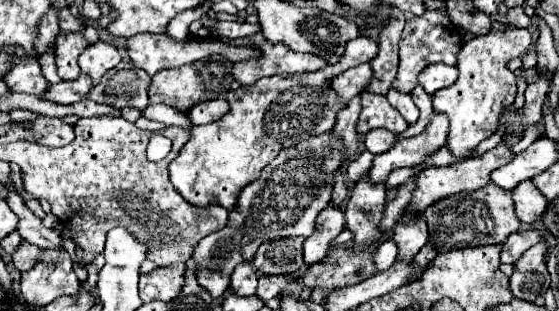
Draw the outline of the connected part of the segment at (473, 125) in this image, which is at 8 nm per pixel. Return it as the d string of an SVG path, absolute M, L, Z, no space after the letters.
M493 21L491 31L487 35L477 35L463 43L457 55L459 79L453 85L433 93L433 109L449 117L451 127L447 135L447 147L457 157L457 161L467 157L471 149L475 149L483 139L495 133L503 101L505 105L511 105L517 93L515 75L507 69L507 63L515 57L527 55L531 47L533 35L529 29L521 29L499 21Z

